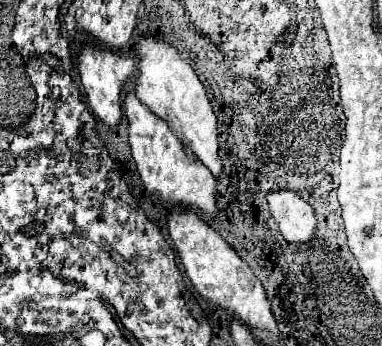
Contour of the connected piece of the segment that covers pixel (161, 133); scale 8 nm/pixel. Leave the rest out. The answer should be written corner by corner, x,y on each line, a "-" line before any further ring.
131,91
123,99
123,109
129,121
129,147
131,155
137,163
139,177
149,193
157,193
163,201
183,205
183,207
197,207
205,211
209,217
217,215
215,207
215,179
211,171
193,155
193,151
183,145
169,125
151,113

